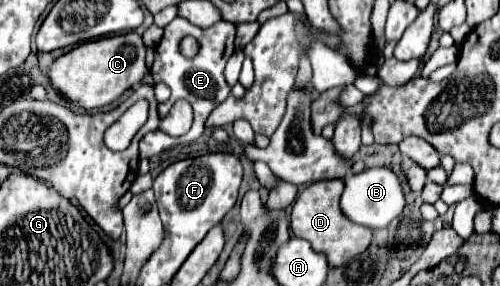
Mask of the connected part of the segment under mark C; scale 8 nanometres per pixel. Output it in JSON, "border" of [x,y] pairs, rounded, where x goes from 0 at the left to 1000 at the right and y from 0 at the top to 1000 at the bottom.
{"border":[[[256,112],[164,147],[148,175],[116,196],[100,224],[96,280],[100,301],[116,315],[136,357],[184,385],[232,357],[232,343],[240,343],[256,308],[288,287],[292,259],[292,168],[284,126],[272,112]]]}

